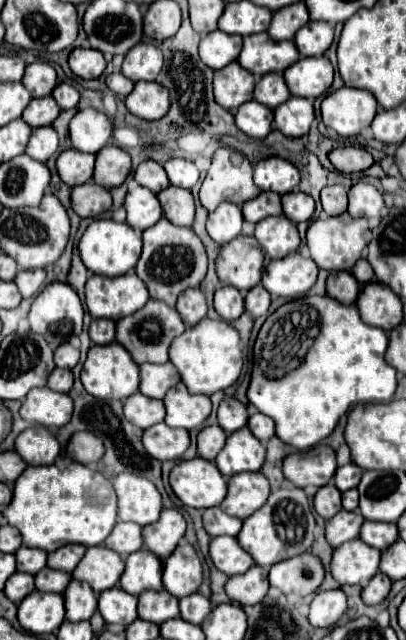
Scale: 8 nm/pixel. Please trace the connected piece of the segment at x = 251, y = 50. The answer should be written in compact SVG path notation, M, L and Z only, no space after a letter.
M249 34L243 38L243 50L239 54L239 64L255 76L269 72L281 72L299 60L299 52L293 40L275 42L261 34Z

